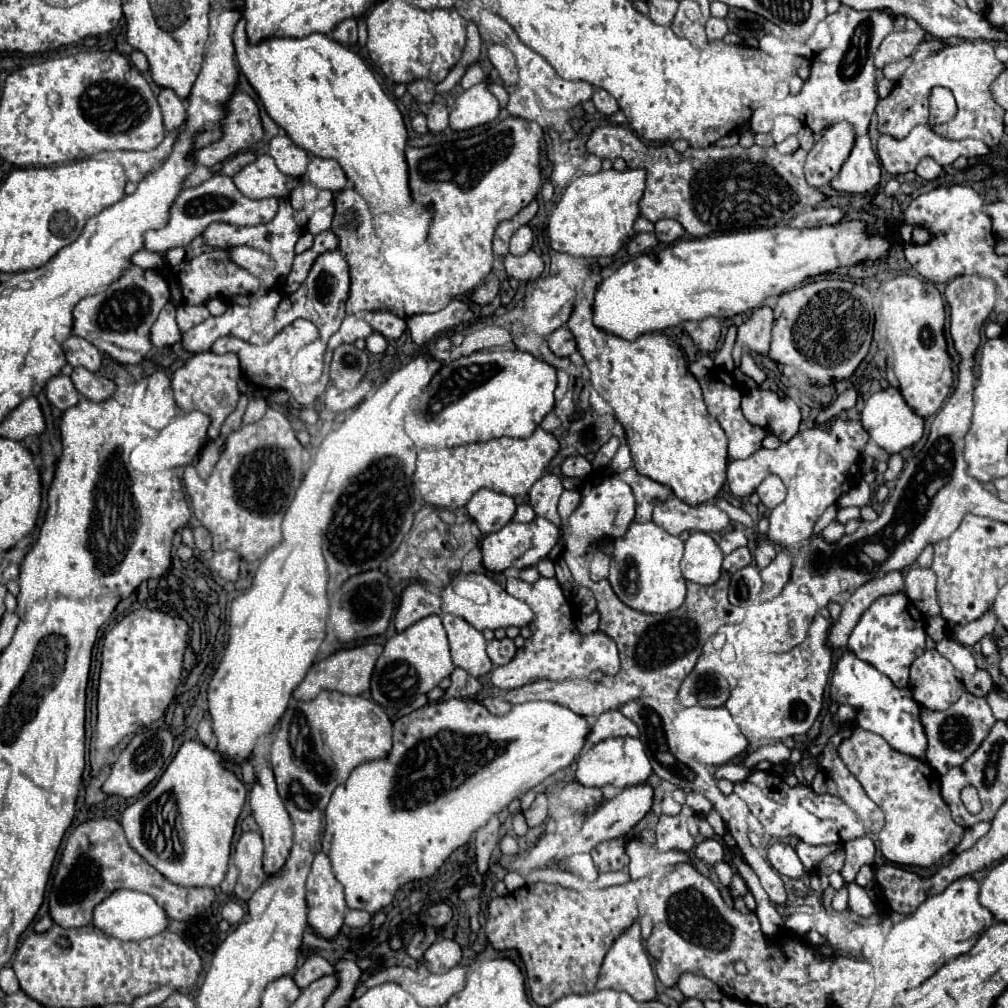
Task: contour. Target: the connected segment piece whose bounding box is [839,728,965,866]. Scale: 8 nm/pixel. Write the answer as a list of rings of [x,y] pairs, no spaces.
[[[855,728],[853,736],[843,740],[839,754],[867,796],[885,812],[885,826],[879,832],[878,843],[889,862],[931,866],[959,844],[965,830],[953,822],[949,806],[941,796],[939,776],[925,760],[917,760],[903,752],[883,754],[883,760],[877,760],[877,734],[861,728]]]

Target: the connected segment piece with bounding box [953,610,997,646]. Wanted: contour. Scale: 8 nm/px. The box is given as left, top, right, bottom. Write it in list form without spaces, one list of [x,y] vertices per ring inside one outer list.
[[[989,610],[989,612],[985,612],[979,620],[975,620],[975,622],[969,622],[969,624],[957,624],[955,628],[953,628],[953,634],[955,634],[955,638],[963,644],[963,646],[973,646],[973,644],[977,644],[983,636],[987,636],[987,634],[991,634],[993,632],[993,628],[995,628],[995,624],[997,624],[997,616],[993,616],[993,610]]]

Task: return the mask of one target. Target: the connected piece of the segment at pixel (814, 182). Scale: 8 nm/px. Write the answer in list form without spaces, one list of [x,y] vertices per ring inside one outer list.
[[[839,122],[821,132],[805,162],[805,178],[809,186],[821,188],[837,176],[853,148],[853,140],[855,132],[847,122]]]

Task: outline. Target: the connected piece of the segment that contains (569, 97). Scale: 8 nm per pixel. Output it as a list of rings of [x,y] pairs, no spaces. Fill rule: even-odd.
[[[481,10],[481,26],[487,28],[487,30],[491,30],[493,34],[497,34],[497,36],[503,40],[503,44],[515,54],[517,68],[519,68],[519,86],[529,86],[529,88],[537,94],[537,98],[539,98],[539,102],[541,102],[541,106],[543,106],[545,110],[569,110],[569,108],[573,108],[573,106],[577,106],[577,104],[581,104],[581,102],[587,102],[587,100],[593,96],[593,86],[591,86],[591,84],[587,84],[587,82],[569,82],[569,80],[563,80],[563,78],[551,68],[551,64],[549,64],[543,56],[539,56],[537,52],[533,52],[531,48],[527,48],[527,46],[519,40],[519,36],[515,34],[515,30],[513,30],[501,16],[493,14],[491,10]]]

